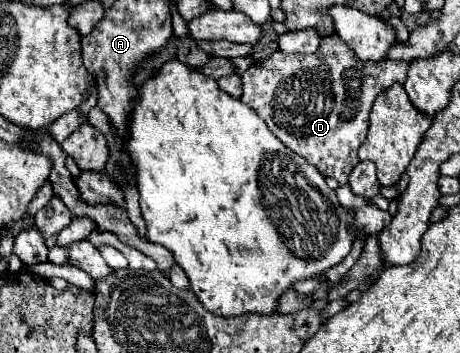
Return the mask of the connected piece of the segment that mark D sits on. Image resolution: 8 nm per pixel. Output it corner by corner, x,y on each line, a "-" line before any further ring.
329,35
321,41
321,47
313,55
301,53
281,53
279,49
271,53
265,61
253,63
243,75
243,95
241,101
249,105
267,123
269,131
283,141
289,149
303,155
313,163
325,177
335,177
339,185
345,185
349,173
359,163
357,151
367,137
369,111
375,97
391,87
393,83
403,83
409,63
405,61
361,61
337,35

